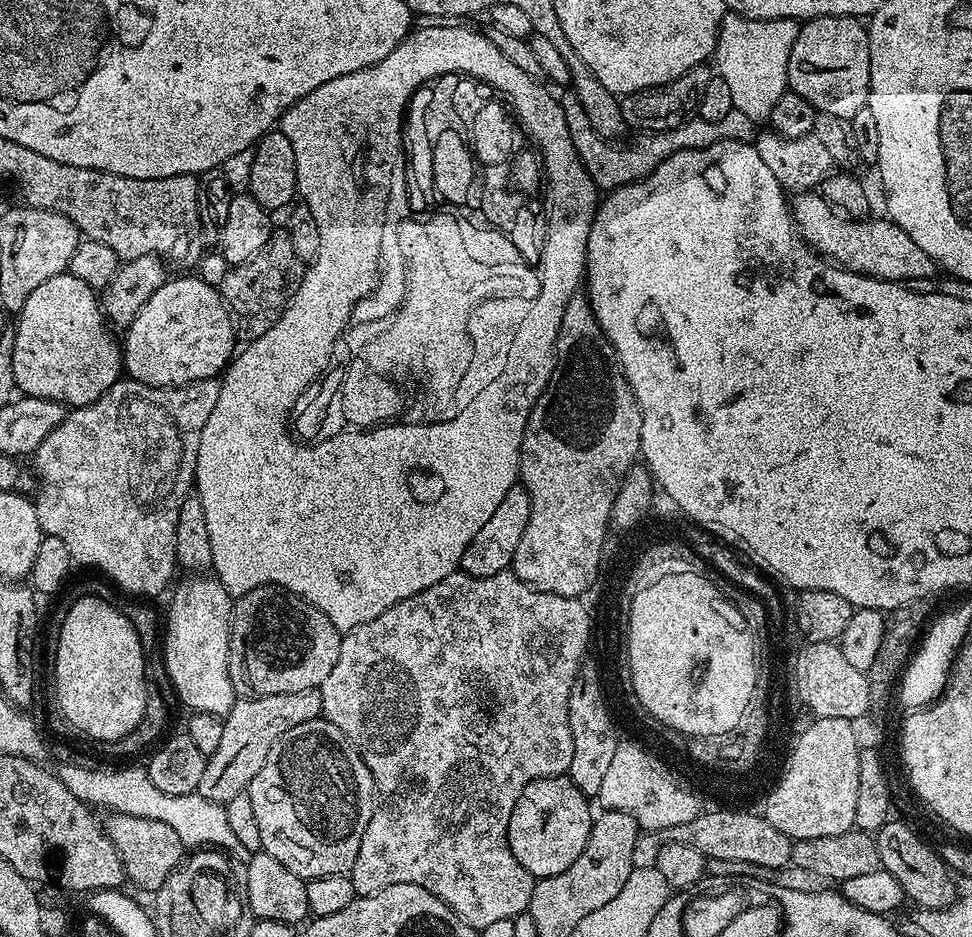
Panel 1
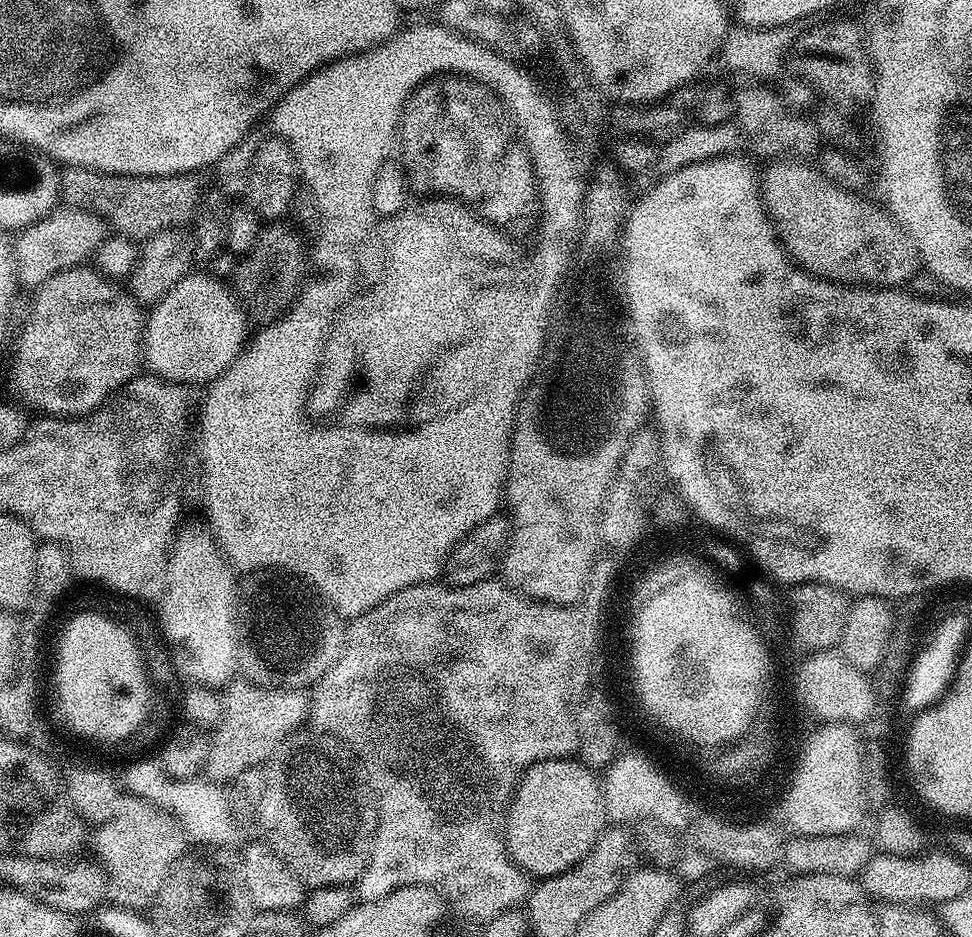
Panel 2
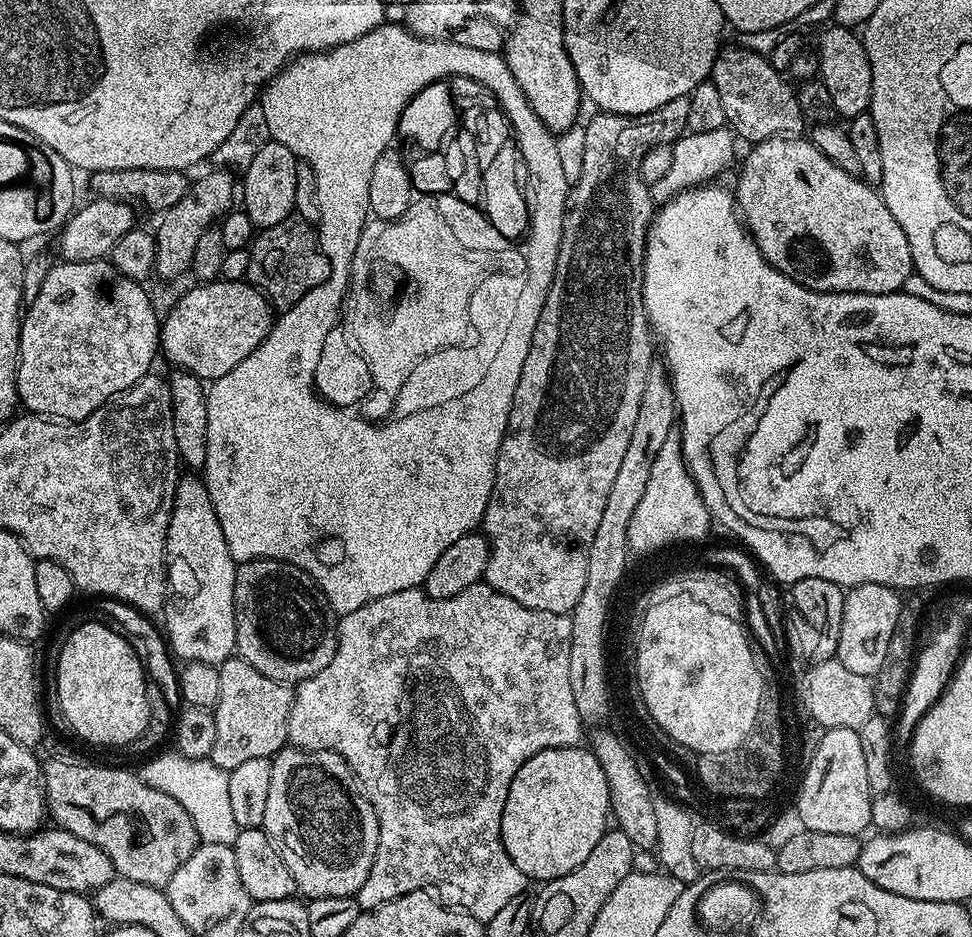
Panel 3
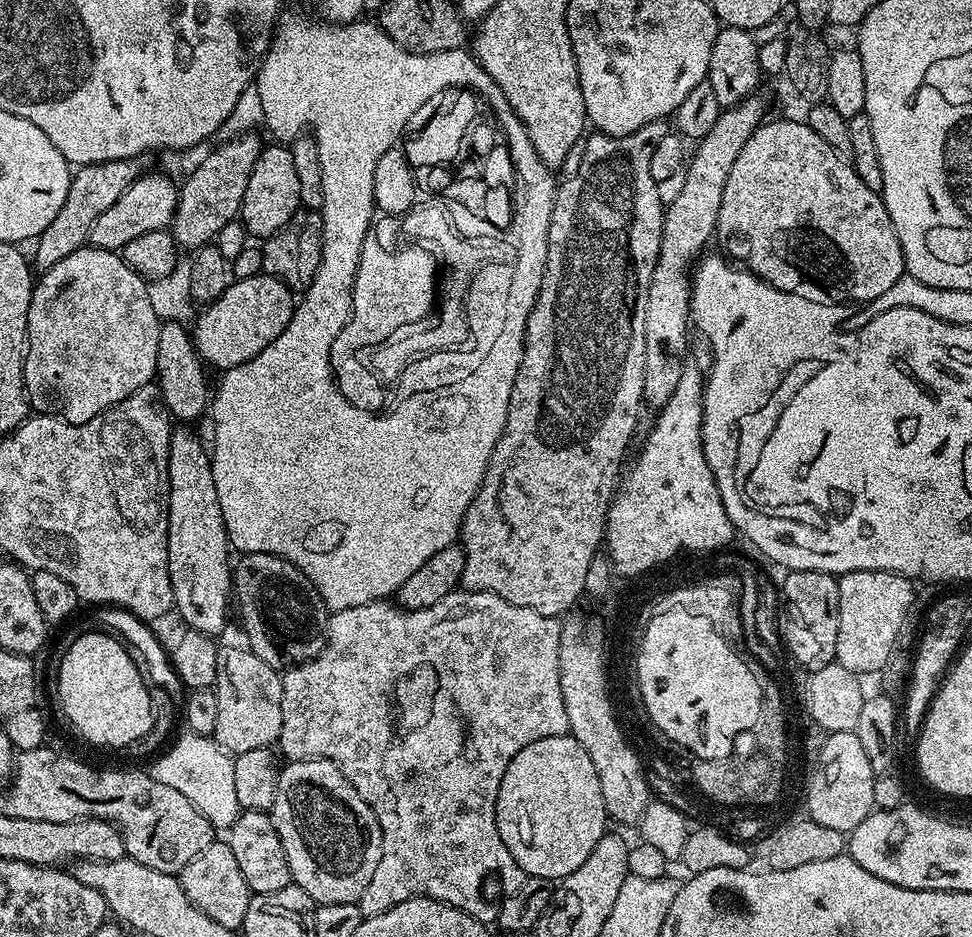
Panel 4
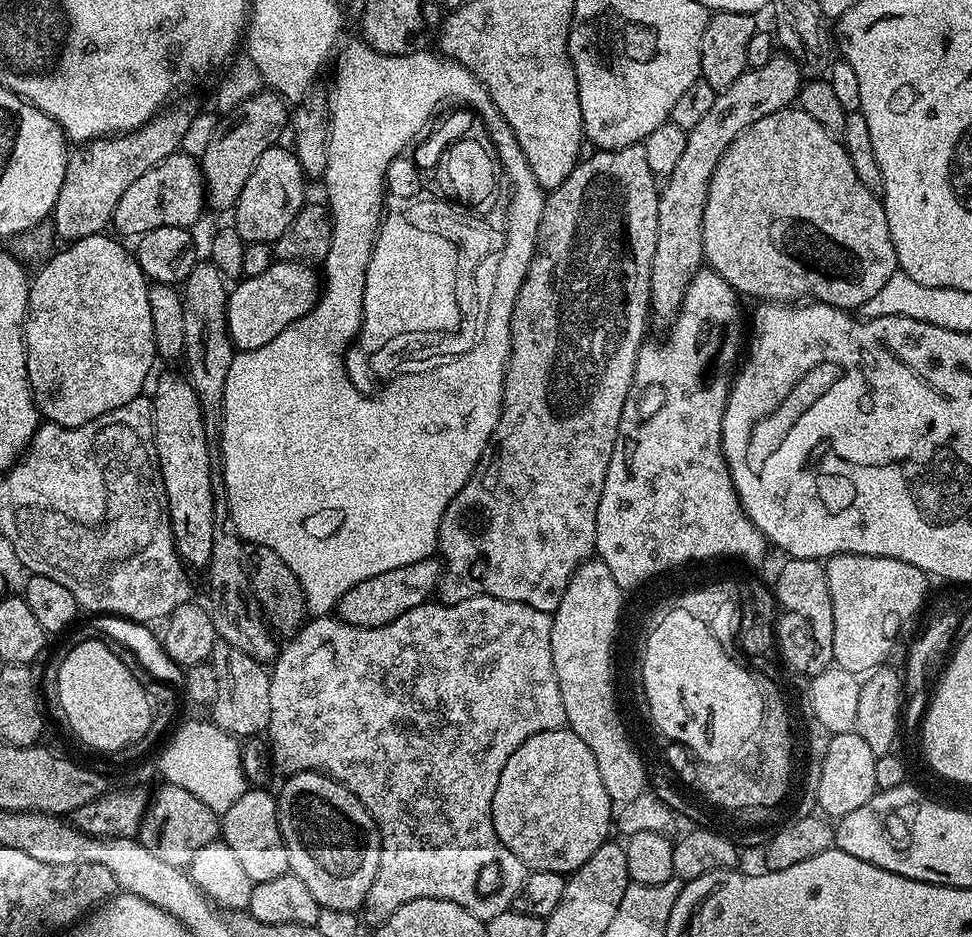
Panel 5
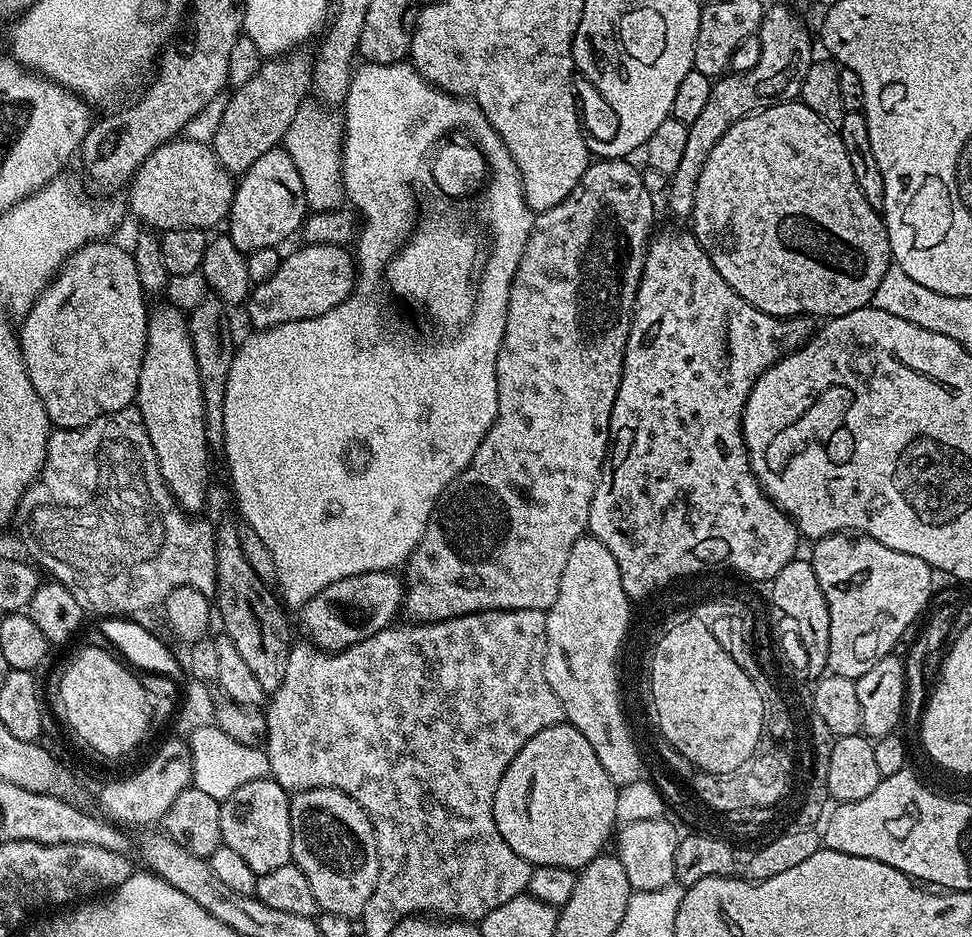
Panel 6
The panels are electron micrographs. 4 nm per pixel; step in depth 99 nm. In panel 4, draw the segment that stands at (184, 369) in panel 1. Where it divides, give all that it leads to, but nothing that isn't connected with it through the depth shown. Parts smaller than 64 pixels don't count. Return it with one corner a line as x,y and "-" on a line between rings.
259,274
241,280
233,279
228,289
205,307
208,308
205,312
200,317
199,315
195,317
196,325
191,325
190,333
197,355
205,365
213,364
214,367
220,368
219,370
227,370
254,358
254,354
262,354
262,350
266,350
266,346
270,346
270,342
274,342
274,338
278,338
282,330
286,330
297,303
293,289
273,276

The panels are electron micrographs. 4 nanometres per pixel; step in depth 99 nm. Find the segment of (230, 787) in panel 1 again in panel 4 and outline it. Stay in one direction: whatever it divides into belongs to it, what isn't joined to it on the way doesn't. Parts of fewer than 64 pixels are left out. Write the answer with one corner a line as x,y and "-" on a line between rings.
228,644
216,650
216,682
214,691
218,698
218,722
214,739
229,754
245,754
258,747
271,749
280,739
282,730
282,676
277,669
270,667
252,649
240,644

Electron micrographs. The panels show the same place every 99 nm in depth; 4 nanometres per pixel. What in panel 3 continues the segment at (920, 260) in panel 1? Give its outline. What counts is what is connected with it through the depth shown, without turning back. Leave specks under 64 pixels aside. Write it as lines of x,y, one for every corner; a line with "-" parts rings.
776,136
773,140
763,140
760,144
753,144
747,150
748,157
740,168
740,177
736,180
736,188
734,187
734,199
748,231
752,233
753,242
768,264
782,274
794,278
794,282
813,288
815,292
865,292
871,296
881,296
887,292
898,292
903,289
906,278
914,272
910,242
906,242
906,234
902,234
902,226
894,222
894,214
890,214
883,195
875,187
865,183
860,176
852,176
846,170
834,166
834,162
830,162
830,158
826,158
826,154
822,154
822,150
818,150
818,146
814,146
808,138

